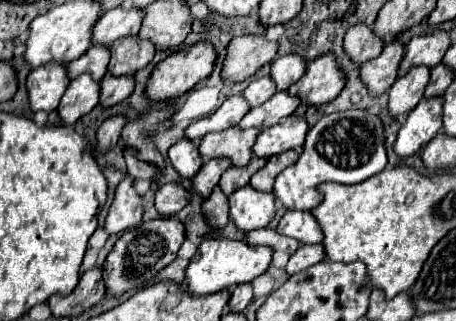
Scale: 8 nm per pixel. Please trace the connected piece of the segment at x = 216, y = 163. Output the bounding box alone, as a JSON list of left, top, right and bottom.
[194,158,232,198]

